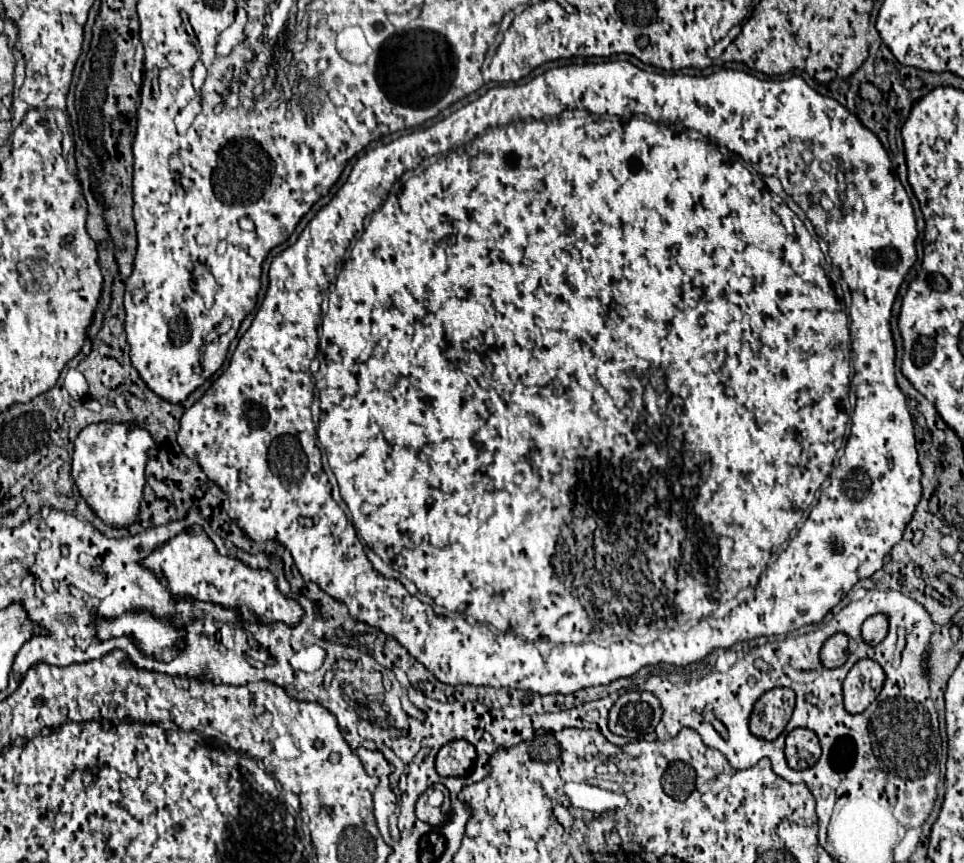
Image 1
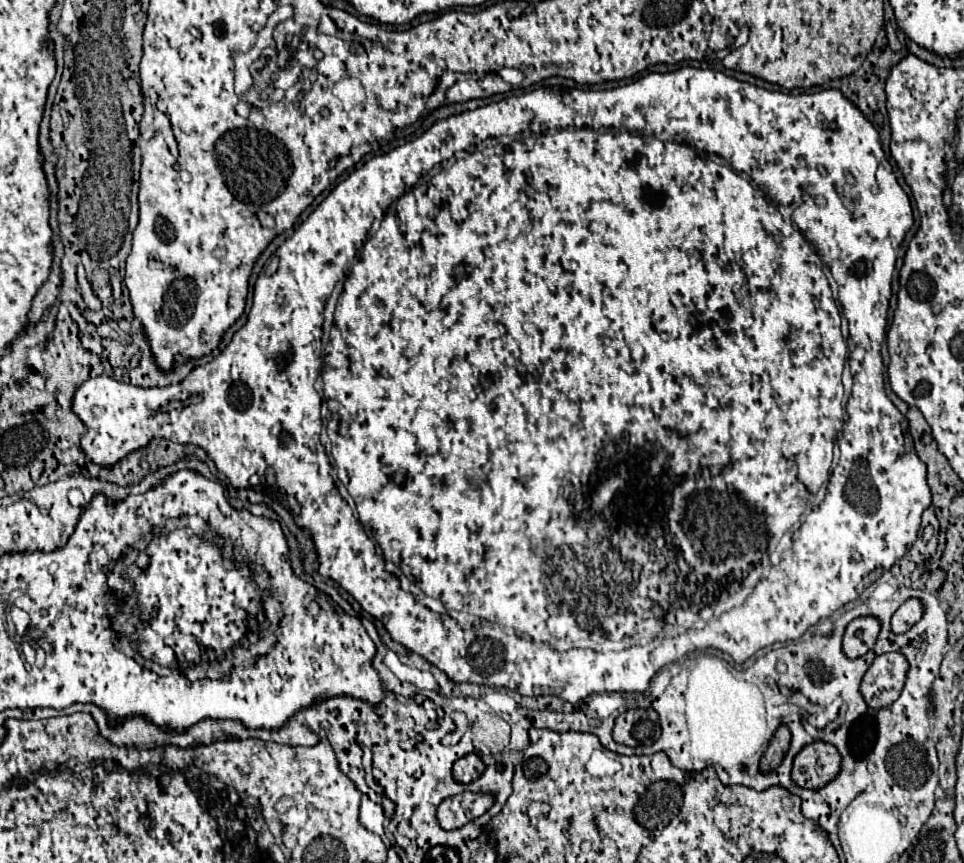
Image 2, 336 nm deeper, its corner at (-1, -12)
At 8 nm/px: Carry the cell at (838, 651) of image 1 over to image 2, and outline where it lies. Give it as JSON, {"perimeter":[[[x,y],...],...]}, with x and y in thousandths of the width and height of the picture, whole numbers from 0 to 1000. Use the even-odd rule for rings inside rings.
{"perimeter":[[[892,714],[888,718],[884,718],[878,725],[878,735],[876,735],[876,758],[880,762],[890,762],[896,760],[900,753],[905,753],[909,739],[913,732],[913,718],[909,714]]]}

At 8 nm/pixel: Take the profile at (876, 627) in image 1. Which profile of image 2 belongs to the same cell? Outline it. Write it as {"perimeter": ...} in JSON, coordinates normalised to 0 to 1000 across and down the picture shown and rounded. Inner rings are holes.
{"perimeter":[[[944,693],[940,695],[932,707],[929,711],[925,714],[925,730],[929,735],[936,735],[940,730],[944,730],[959,711],[959,700],[952,695],[952,693]]]}

